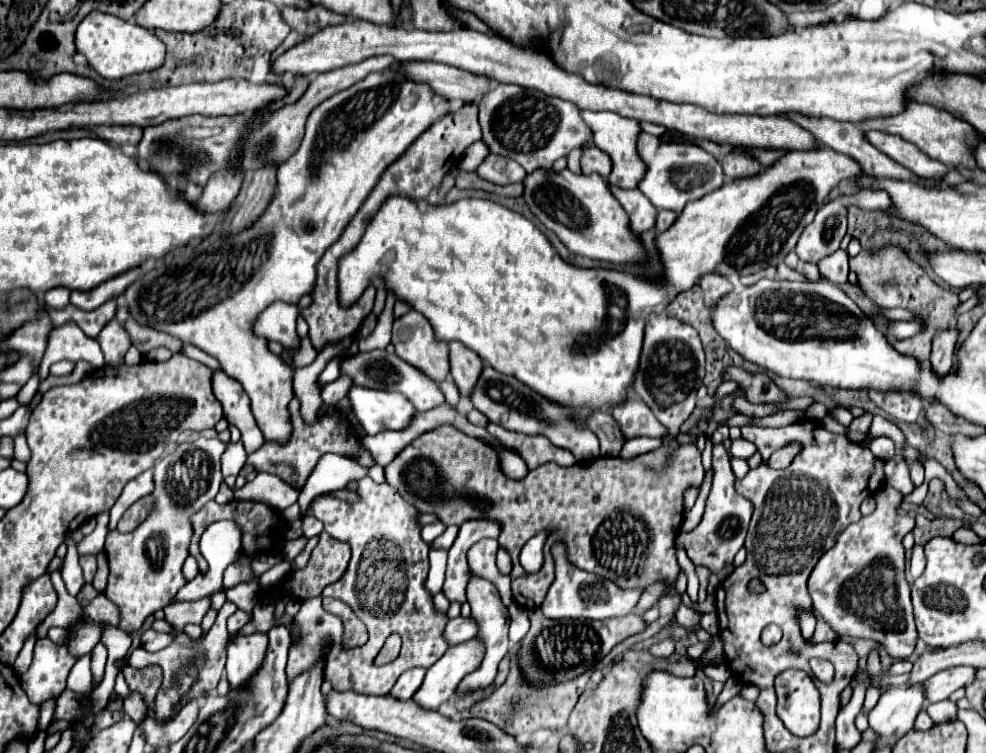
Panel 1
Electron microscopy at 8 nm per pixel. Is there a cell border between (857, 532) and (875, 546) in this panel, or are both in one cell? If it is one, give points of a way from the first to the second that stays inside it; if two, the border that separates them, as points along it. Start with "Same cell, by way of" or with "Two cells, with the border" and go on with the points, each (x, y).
Same cell, by way of (858, 539), (867, 556)

